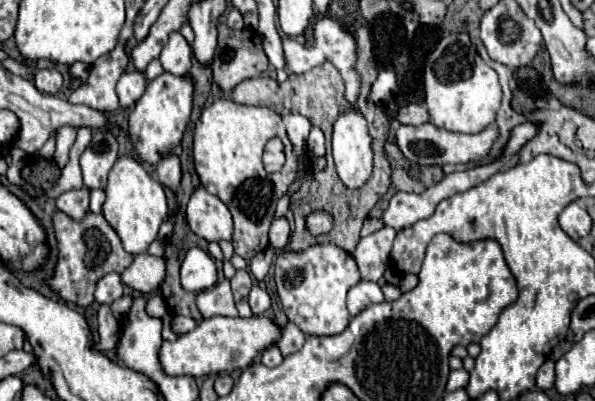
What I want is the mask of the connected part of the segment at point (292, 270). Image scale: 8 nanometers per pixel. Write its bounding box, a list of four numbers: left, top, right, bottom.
[276,244,358,336]

